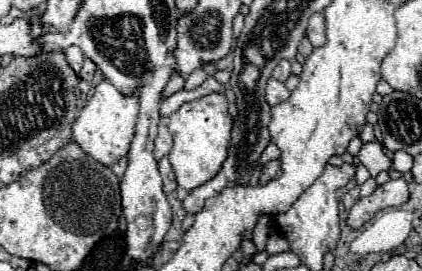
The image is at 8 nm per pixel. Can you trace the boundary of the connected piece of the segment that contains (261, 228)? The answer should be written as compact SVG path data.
M263 215L263 217L257 221L255 233L253 233L253 243L257 245L257 251L263 251L263 249L265 249L265 243L267 243L267 221L269 221L267 215Z

